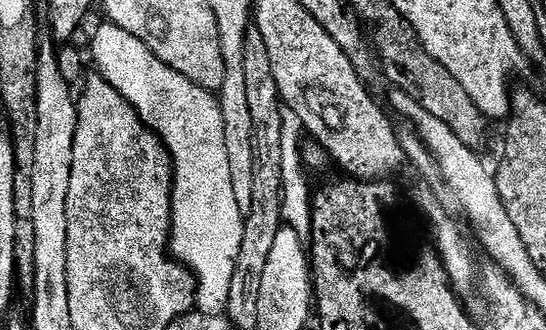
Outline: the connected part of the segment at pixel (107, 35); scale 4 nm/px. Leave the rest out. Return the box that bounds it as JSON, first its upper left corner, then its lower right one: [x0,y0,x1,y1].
[92,22,245,314]

